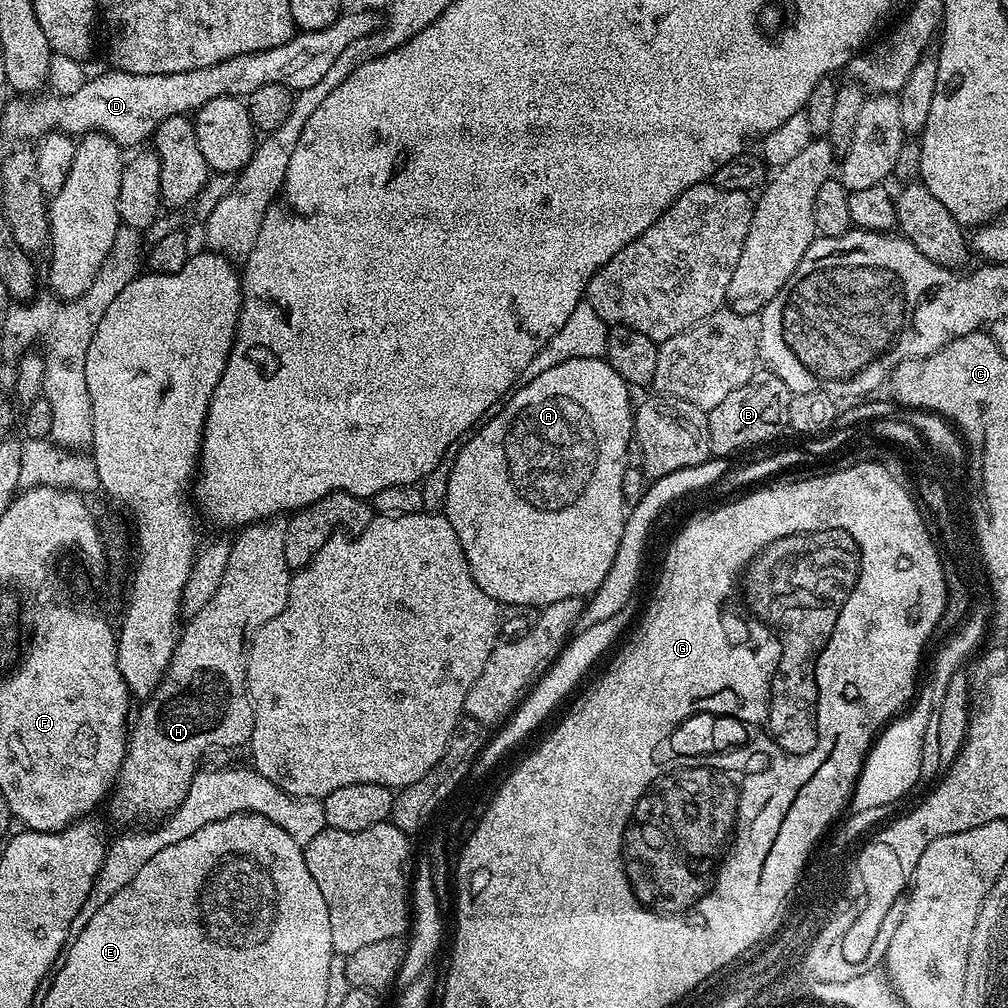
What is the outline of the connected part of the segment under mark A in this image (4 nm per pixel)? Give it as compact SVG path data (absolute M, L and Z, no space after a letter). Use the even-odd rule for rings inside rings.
M574 358L567 360L538 374L538 378L521 383L511 393L507 403L491 417L493 420L489 419L481 423L459 445L460 453L457 454L456 460L451 461L450 486L446 486L446 498L442 512L448 517L450 526L454 526L454 534L458 534L458 542L462 546L474 582L478 582L480 589L491 600L504 606L509 604L543 606L550 602L562 602L562 598L574 598L575 596L588 598L598 592L618 552L626 517L624 472L626 473L628 468L628 447L634 442L634 403L632 404L631 394L633 395L630 385L614 371L607 359Z

